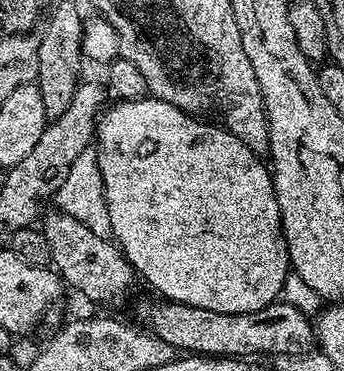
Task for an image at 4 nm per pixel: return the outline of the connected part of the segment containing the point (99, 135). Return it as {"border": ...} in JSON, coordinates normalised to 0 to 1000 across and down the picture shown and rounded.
{"border":[[[424,259],[387,272],[340,270],[331,278],[331,286],[326,278],[297,305],[282,332],[276,402],[288,431],[288,464],[299,474],[299,507],[311,539],[311,571],[323,582],[328,642],[395,736],[413,752],[422,747],[468,790],[459,795],[471,806],[555,819],[567,830],[602,830],[602,841],[715,846],[741,841],[753,830],[776,830],[791,814],[808,811],[820,801],[826,757],[834,755],[846,720],[840,663],[828,655],[828,628],[817,612],[817,574],[799,528],[785,450],[738,404],[718,399],[718,388],[706,388],[695,367],[683,367],[651,340],[587,323],[558,307],[535,307],[520,288],[485,280],[474,270]]]}

